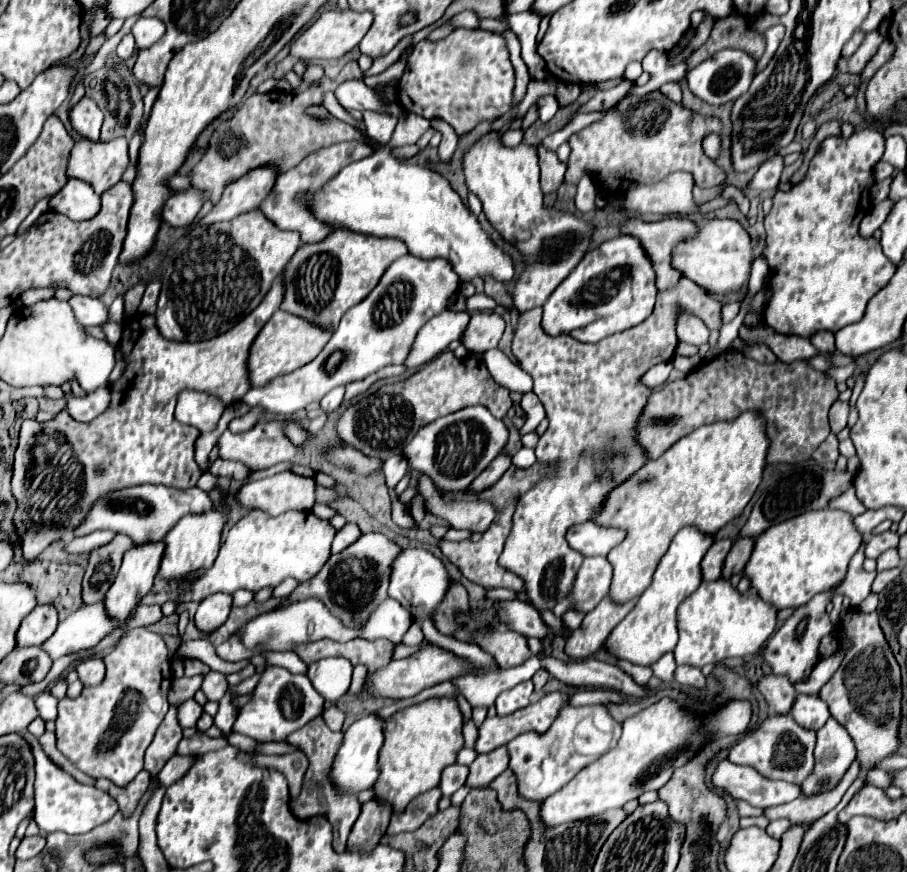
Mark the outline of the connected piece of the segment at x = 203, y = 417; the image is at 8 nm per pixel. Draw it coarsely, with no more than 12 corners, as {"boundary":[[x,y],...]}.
{"boundary":[[194,390],[178,394],[176,420],[202,432],[216,428],[222,402]]}

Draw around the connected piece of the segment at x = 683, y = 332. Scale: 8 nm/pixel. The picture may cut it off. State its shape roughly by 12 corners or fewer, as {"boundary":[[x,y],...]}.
{"boundary":[[678,312],[680,342],[700,346],[708,342],[708,328],[698,316]]}

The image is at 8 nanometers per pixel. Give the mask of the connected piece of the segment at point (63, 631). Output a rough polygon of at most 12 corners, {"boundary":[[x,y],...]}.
{"boundary":[[82,606],[42,644],[52,660],[94,648],[126,620]]}

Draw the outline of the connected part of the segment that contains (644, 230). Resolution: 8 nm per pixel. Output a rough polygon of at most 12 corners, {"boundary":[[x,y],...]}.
{"boundary":[[688,218],[622,222],[620,234],[640,240],[664,290],[682,276],[672,248],[696,232]]}

